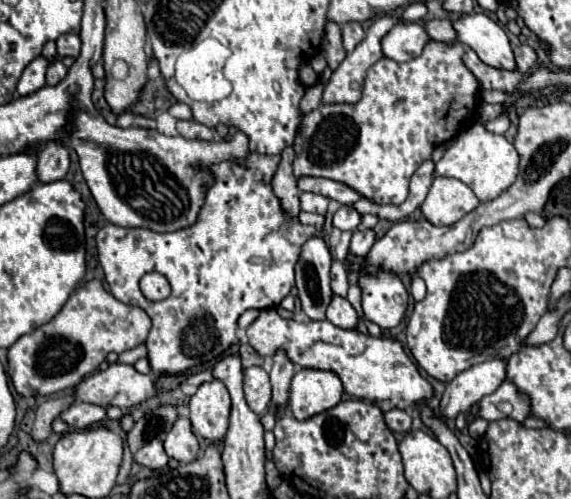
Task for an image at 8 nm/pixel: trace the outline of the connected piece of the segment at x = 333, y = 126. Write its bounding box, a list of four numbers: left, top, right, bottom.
[293,40,479,204]

